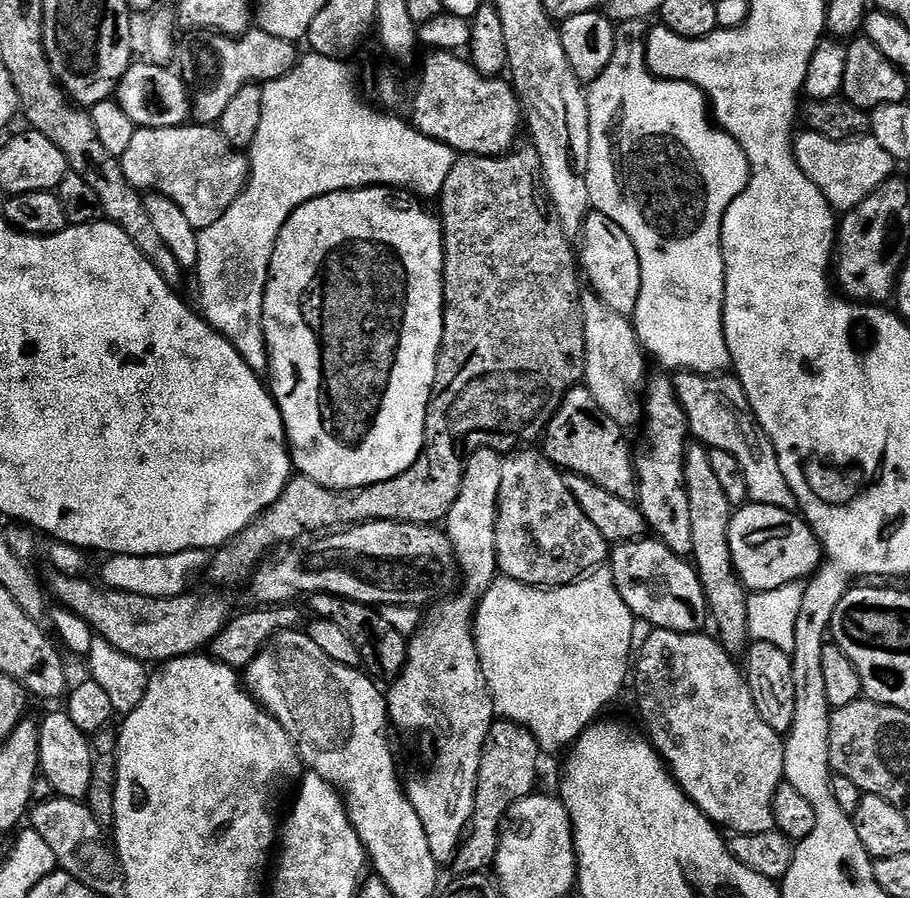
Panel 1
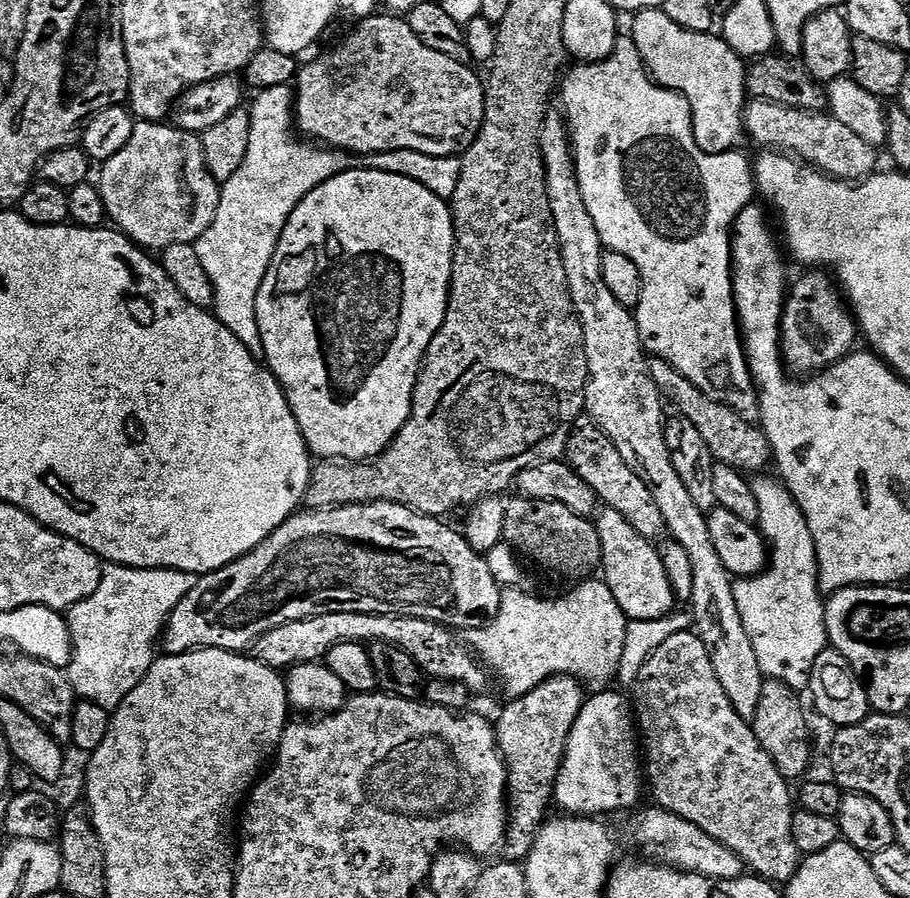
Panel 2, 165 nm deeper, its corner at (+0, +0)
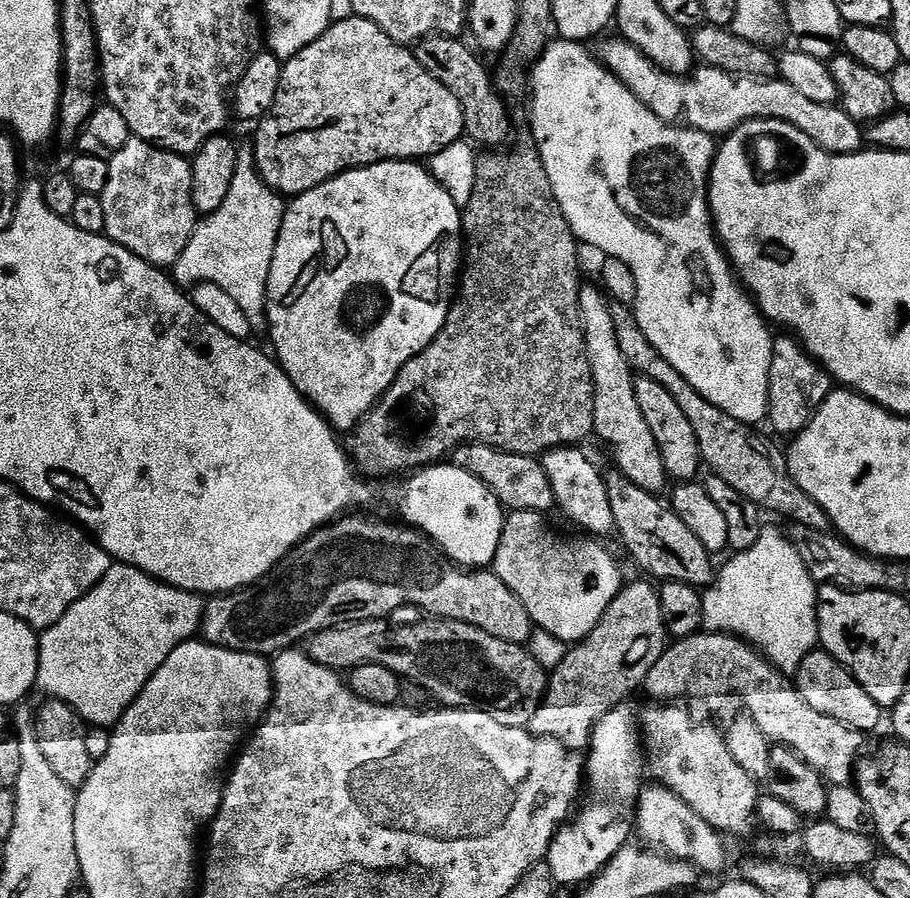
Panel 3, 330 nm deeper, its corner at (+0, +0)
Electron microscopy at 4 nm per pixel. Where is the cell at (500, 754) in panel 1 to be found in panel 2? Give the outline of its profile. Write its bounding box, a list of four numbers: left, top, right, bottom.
[494,676,586,862]

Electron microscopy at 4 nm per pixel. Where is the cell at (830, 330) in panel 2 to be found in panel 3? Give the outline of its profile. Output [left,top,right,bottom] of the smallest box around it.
[766,334,834,438]

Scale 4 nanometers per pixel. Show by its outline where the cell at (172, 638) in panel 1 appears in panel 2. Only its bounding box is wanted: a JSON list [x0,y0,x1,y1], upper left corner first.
[162,500,503,656]

